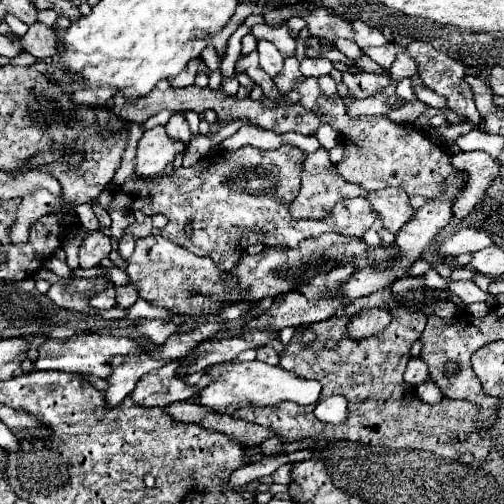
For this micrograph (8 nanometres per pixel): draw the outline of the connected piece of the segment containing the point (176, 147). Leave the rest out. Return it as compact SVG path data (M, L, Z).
M158 125L158 127L146 131L138 143L136 175L152 177L156 173L162 173L168 165L174 163L176 155L180 155L184 151L186 151L186 145L168 137L166 129L162 125Z

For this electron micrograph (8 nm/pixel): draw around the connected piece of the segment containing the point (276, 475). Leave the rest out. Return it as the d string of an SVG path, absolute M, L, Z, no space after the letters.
M284 464L271 475L271 478L274 483L288 485L291 482L290 471L291 465Z

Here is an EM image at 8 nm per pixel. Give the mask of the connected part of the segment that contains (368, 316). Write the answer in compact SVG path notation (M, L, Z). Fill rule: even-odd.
M370 309L370 311L364 311L362 315L352 317L352 321L348 323L348 333L354 339L370 337L370 335L382 331L390 323L390 319L392 319L392 315L386 309Z

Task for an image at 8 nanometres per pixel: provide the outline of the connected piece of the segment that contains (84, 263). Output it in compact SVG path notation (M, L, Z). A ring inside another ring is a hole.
M102 231L88 233L80 245L80 267L88 269L100 265L100 261L106 259L110 251L112 251L112 239L108 235L104 235Z

